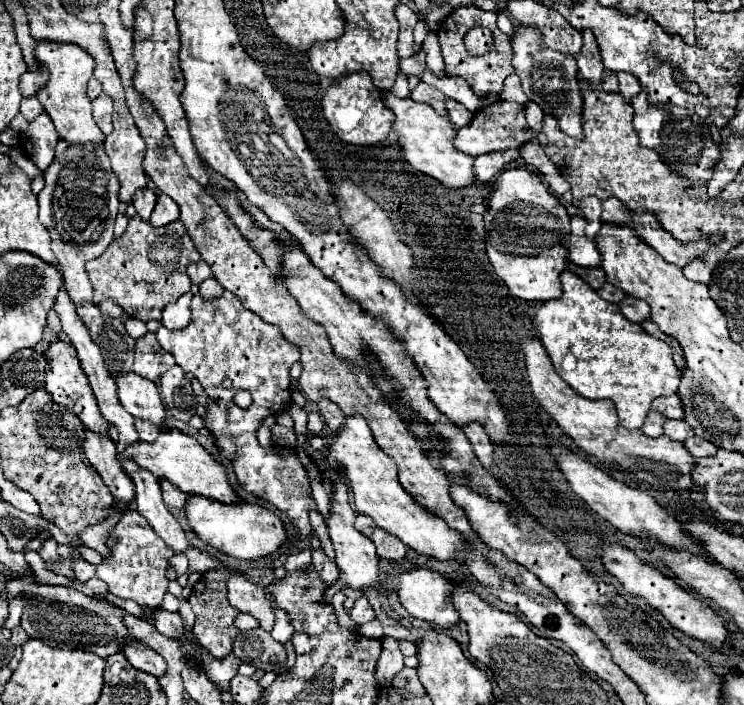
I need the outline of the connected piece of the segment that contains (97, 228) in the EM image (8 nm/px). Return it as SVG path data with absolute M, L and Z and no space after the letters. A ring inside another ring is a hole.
M68 146L66 154L56 158L44 172L46 186L38 194L38 204L40 204L40 222L46 226L52 238L52 250L58 258L58 264L62 266L64 272L64 288L72 302L76 306L82 306L86 302L92 302L94 288L92 282L86 274L84 264L88 260L98 258L114 240L112 230L114 230L114 220L118 214L118 178L114 176L110 168L110 158L106 156L102 146Z

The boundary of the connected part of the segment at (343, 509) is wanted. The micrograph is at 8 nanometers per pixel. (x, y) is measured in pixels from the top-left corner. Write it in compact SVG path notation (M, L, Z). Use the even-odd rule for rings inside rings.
M336 482L334 484L334 492L332 492L332 508L330 508L332 516L326 520L328 524L328 534L332 538L332 544L334 544L334 550L336 550L336 566L340 568L340 580L328 588L328 596L332 598L334 592L338 592L340 588L344 586L352 586L352 588L358 588L358 590L364 590L364 588L372 588L378 584L378 576L380 576L380 570L378 570L378 554L374 550L374 542L370 542L370 538L366 538L364 534L360 534L356 528L354 528L354 518L356 518L356 512L352 510L350 502L348 502L348 490L346 490L346 484L344 482Z

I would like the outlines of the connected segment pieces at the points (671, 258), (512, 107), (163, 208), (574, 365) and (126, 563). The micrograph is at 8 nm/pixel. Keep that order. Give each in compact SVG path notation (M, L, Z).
M634 214L634 226L640 234L640 238L652 246L666 262L676 264L680 268L688 266L692 260L700 258L710 246L712 246L712 238L710 236L702 236L694 242L678 242L672 238L670 232L666 232L658 220L652 214Z
M494 102L492 106L486 106L478 110L468 126L462 126L456 132L454 146L460 152L466 152L470 156L480 156L496 150L506 150L506 148L520 148L528 140L534 138L534 132L528 128L526 118L524 118L524 106L518 106L514 102Z
M160 194L158 196L158 202L156 202L156 208L152 212L152 218L150 218L150 226L166 226L174 220L180 218L180 208L176 206L176 202L166 196L166 194Z
M570 270L560 274L560 282L564 294L558 300L544 302L536 314L540 340L556 372L584 398L612 400L624 428L640 428L650 402L678 390L680 370L674 366L670 346L644 332L640 324L624 318L618 304L610 306Z
M126 510L124 516L120 518L120 522L108 532L106 542L114 540L112 548L108 548L108 558L102 558L100 564L96 564L96 578L104 580L108 584L108 590L124 600L134 600L144 608L160 608L164 594L168 592L168 568L170 568L170 558L174 556L174 552L166 546L166 542L154 532L154 528L146 522L146 518L142 518L142 514L138 514L138 510Z

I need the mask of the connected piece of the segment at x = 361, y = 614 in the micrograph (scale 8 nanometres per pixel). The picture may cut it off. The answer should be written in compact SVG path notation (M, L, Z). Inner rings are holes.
M364 596L354 602L354 608L350 610L350 616L352 616L352 620L354 620L356 624L366 624L366 622L370 622L370 620L376 618L372 606L368 604L368 600L366 600Z

